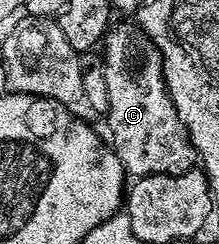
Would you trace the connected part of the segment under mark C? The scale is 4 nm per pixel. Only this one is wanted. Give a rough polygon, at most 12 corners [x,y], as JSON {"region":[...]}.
{"region":[[110,25],[109,134],[126,175],[185,174],[197,150],[136,25]]}

